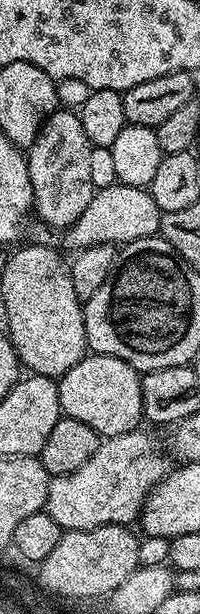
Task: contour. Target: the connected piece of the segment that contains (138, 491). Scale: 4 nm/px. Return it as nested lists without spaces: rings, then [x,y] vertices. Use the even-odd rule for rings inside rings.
[[[135,431],[105,438],[96,455],[68,475],[51,477],[45,511],[63,531],[105,525],[133,526],[142,516],[146,496],[167,475],[167,454],[150,433]]]

